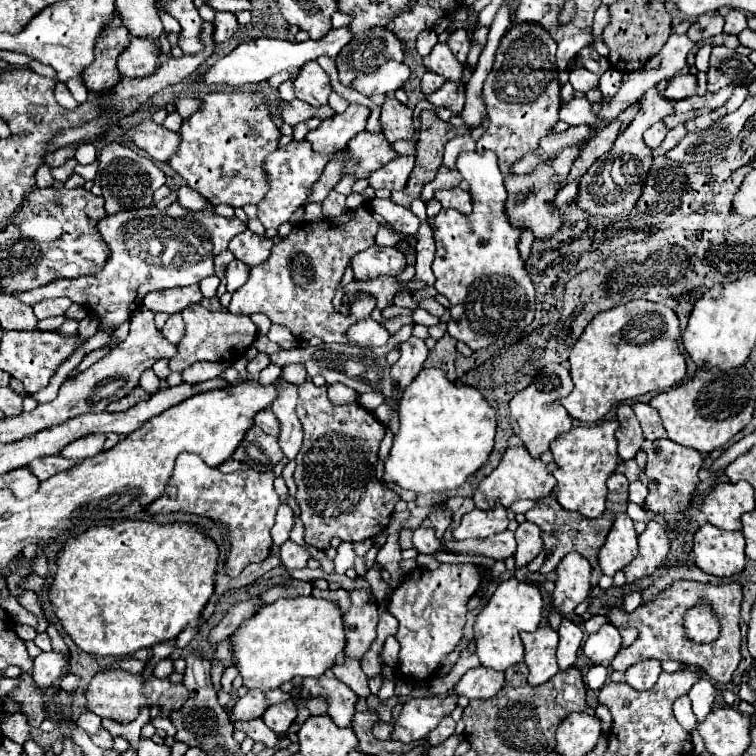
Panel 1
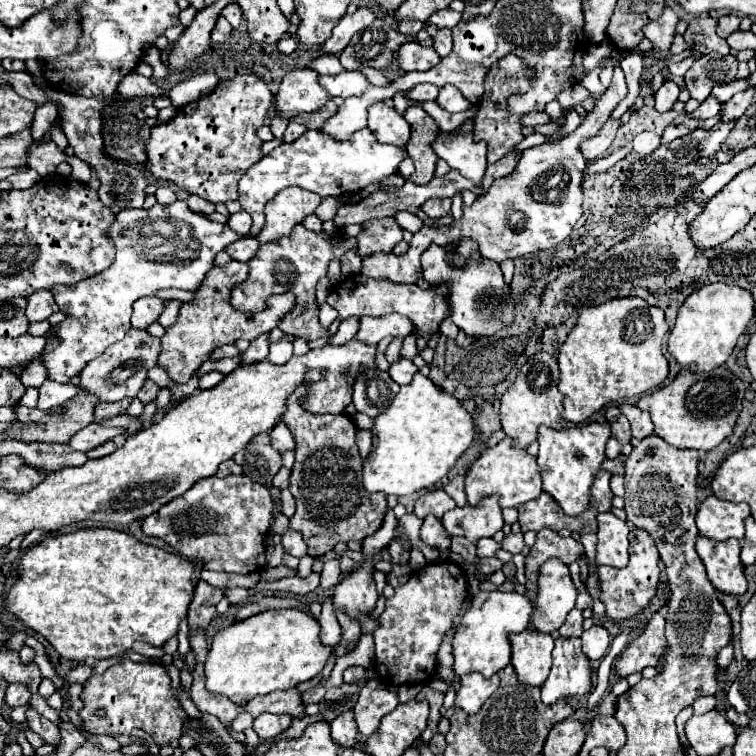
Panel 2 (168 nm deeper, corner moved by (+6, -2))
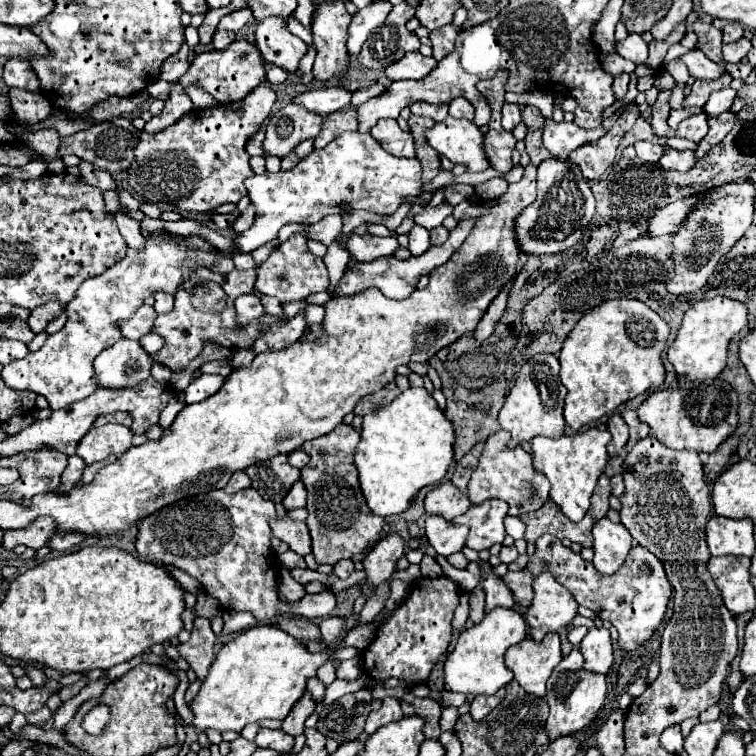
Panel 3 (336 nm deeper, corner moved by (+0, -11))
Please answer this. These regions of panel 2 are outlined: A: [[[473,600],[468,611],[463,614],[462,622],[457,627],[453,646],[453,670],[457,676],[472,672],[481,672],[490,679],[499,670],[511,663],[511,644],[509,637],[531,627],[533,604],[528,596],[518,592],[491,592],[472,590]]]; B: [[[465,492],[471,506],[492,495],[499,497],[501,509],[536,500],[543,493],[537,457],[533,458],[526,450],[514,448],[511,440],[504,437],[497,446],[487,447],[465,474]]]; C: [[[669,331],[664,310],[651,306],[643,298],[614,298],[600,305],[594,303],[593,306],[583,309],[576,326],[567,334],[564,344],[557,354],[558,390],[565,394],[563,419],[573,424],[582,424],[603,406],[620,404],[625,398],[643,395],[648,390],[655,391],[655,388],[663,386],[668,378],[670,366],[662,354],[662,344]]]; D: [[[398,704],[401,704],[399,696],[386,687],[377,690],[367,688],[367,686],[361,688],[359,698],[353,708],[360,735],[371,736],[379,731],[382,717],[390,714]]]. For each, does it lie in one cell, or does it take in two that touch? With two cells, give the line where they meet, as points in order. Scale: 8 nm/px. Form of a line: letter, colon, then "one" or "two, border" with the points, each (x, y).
A: one
B: one
C: one
D: one

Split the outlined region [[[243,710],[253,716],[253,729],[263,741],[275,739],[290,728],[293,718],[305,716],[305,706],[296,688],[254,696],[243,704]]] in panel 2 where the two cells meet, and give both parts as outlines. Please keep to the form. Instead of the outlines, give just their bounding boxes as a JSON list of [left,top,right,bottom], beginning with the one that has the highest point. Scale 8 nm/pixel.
[[243,688,305,719],[253,714,293,741]]

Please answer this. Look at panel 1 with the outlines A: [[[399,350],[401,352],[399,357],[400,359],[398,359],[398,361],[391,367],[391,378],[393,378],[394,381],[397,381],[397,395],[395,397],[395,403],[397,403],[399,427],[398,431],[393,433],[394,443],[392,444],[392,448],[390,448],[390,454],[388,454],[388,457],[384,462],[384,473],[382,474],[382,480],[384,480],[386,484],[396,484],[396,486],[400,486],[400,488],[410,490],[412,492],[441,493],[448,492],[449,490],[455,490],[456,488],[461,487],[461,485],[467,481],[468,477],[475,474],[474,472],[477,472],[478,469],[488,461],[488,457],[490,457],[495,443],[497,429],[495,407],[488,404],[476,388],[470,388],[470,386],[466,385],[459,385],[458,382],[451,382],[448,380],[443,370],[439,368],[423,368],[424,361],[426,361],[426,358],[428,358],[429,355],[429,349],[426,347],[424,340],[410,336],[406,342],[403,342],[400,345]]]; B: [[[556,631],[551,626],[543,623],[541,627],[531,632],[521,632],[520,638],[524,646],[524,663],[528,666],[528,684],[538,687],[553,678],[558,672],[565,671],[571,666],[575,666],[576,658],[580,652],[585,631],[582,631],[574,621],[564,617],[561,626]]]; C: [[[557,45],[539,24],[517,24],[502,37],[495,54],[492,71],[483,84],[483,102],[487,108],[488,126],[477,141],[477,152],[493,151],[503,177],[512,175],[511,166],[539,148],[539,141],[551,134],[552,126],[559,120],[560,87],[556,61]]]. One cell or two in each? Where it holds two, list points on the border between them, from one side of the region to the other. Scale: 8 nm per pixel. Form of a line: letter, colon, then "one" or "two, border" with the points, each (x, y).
A: two, border (423, 369), (405, 387), (401, 393), (399, 403)
B: two, border (557, 631), (556, 660), (561, 670)
C: one

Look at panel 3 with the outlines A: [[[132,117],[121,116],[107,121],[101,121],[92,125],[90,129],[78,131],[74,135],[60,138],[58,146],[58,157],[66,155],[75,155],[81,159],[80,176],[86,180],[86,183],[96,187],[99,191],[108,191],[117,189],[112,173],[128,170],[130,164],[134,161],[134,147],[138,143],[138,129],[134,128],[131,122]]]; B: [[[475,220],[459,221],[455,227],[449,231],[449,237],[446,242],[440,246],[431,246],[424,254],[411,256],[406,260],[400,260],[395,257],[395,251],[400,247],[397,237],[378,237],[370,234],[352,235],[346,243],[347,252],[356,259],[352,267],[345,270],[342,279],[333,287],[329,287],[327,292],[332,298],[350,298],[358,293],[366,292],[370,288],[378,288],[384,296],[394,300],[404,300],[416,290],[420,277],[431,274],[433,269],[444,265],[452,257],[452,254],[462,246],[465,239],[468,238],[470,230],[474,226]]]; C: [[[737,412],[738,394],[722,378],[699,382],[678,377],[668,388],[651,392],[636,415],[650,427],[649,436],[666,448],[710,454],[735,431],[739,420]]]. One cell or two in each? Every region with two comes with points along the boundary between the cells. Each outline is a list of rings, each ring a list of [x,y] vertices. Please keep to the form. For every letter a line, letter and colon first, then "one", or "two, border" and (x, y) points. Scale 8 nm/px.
A: two, border (81, 161), (91, 162), (98, 168), (107, 170), (110, 174)
B: two, border (393, 255), (379, 256), (368, 261), (358, 262)
C: one

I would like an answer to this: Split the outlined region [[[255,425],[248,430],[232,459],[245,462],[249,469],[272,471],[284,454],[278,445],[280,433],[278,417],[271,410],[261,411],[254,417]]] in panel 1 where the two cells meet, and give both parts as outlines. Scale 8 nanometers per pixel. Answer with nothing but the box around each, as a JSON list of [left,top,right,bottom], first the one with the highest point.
[[254,410,280,437],[232,425,284,471]]

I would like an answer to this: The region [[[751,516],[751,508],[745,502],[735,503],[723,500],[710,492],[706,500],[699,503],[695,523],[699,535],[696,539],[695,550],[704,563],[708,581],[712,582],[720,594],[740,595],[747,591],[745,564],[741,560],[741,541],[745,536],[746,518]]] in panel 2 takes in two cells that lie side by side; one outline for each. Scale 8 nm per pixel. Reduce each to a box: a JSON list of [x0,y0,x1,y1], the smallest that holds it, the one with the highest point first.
[[695,492,751,540],[695,535,747,595]]

